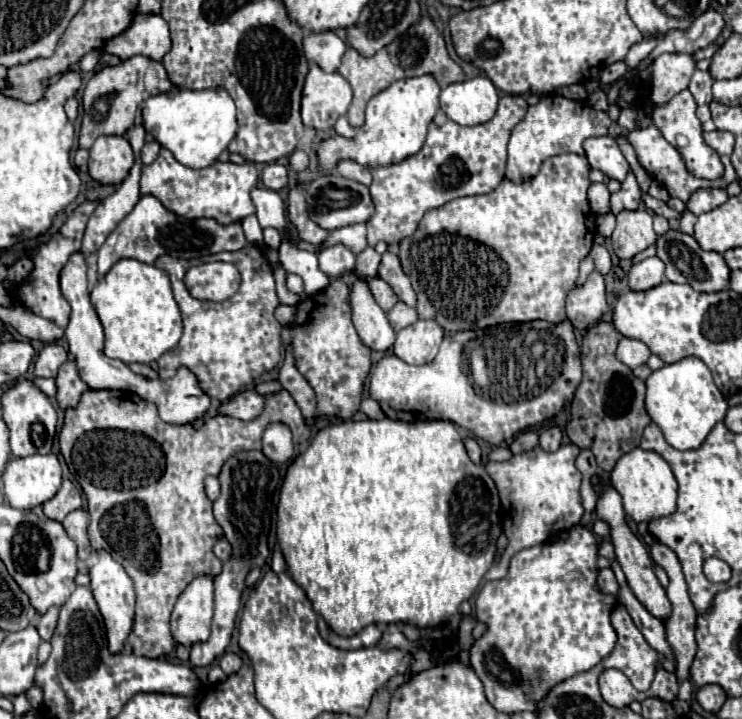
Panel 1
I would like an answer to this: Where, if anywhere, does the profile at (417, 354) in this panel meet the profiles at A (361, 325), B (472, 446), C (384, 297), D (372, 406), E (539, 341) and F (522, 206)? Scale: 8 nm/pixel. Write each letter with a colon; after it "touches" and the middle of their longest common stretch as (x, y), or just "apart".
A: touches (394, 343)
B: apart
C: apart
D: apart
E: touches (422, 363)
F: touches (435, 321)

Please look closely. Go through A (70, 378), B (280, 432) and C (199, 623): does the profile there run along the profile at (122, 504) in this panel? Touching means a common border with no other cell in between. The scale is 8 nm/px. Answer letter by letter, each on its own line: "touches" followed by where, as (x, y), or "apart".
A: touches (78, 401)
B: touches (281, 423)
C: touches (177, 600)

